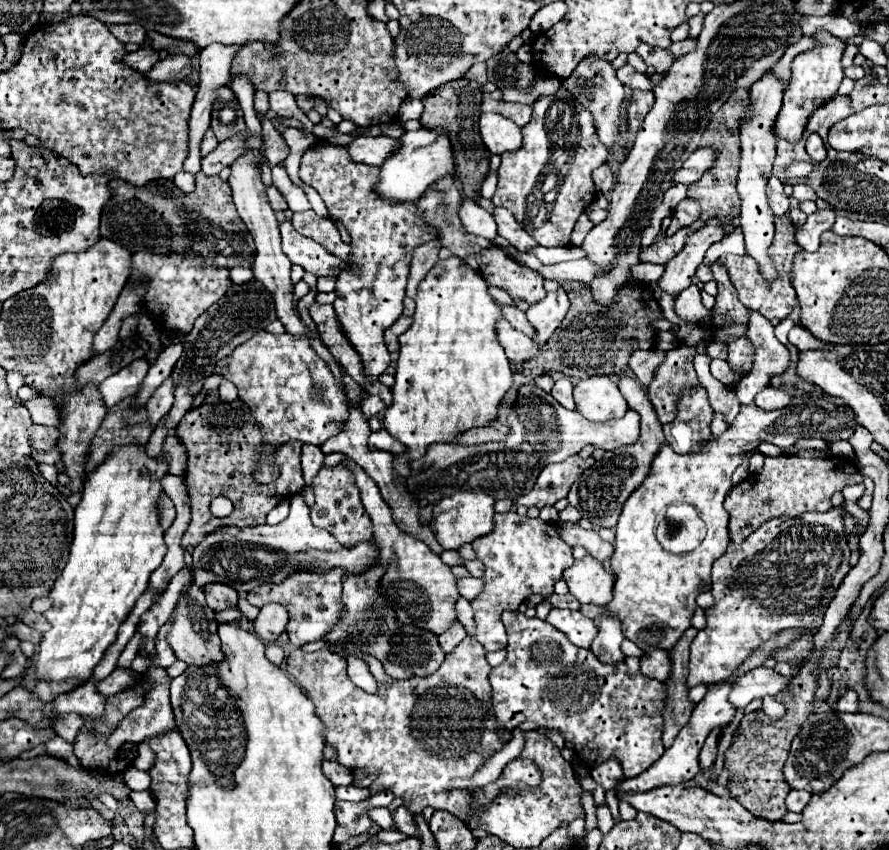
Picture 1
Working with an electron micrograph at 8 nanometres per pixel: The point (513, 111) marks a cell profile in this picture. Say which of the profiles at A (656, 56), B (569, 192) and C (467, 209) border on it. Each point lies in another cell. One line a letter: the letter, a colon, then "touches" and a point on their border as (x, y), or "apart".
A: apart
B: touches (531, 117)
C: apart

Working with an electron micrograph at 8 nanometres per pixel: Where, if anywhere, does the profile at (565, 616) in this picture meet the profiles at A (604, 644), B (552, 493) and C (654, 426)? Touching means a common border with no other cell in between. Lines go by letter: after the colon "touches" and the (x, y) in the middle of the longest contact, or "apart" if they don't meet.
A: touches (596, 633)
B: apart
C: apart

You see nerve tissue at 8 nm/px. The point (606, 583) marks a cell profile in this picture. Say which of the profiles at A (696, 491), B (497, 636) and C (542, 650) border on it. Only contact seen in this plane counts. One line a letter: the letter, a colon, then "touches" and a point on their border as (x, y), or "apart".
A: touches (612, 590)
B: touches (566, 568)
C: apart

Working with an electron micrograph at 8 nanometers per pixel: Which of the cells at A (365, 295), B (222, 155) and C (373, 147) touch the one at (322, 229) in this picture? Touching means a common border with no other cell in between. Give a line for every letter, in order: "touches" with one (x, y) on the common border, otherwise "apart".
A: touches (351, 252)
B: apart
C: apart

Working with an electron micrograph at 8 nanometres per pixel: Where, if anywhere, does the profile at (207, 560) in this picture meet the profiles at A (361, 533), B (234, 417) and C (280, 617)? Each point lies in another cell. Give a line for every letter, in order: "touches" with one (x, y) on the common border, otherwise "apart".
A: touches (332, 534)
B: touches (227, 526)
C: apart

